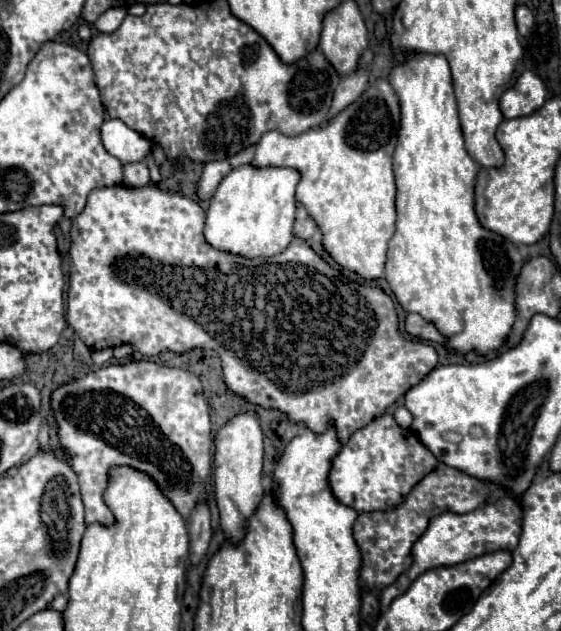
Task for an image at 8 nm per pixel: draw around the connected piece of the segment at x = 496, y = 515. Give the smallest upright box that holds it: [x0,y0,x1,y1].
[381,499,521,605]

